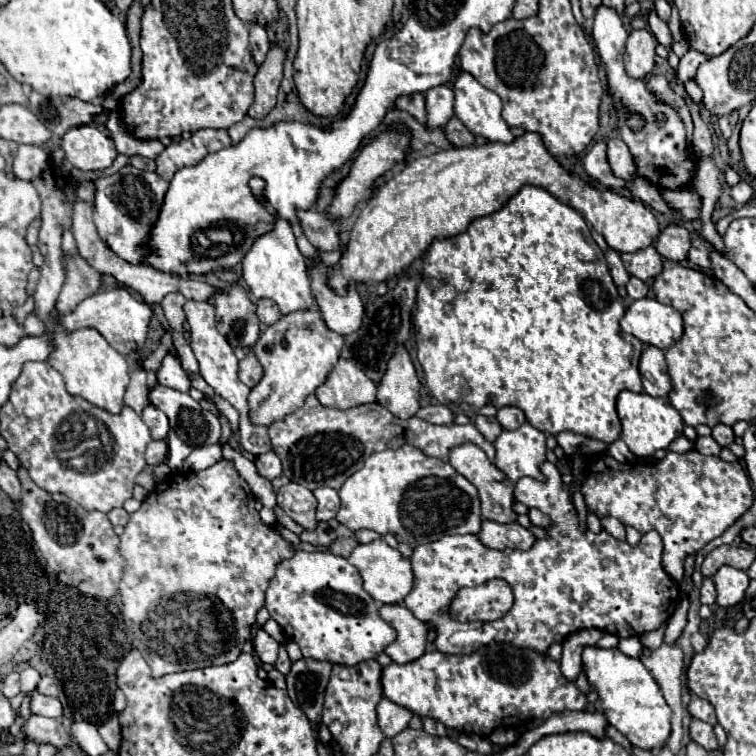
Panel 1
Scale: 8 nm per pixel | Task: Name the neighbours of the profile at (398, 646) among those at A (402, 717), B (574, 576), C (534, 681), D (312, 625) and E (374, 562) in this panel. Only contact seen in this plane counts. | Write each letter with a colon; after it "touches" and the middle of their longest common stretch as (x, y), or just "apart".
A: apart
B: touches (415, 615)
C: touches (412, 661)
D: touches (390, 625)
E: touches (392, 604)

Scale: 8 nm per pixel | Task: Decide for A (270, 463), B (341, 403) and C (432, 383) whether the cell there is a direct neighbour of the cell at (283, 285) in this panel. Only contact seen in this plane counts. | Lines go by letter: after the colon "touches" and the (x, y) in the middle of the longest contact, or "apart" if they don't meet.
A: apart
B: apart
C: apart

